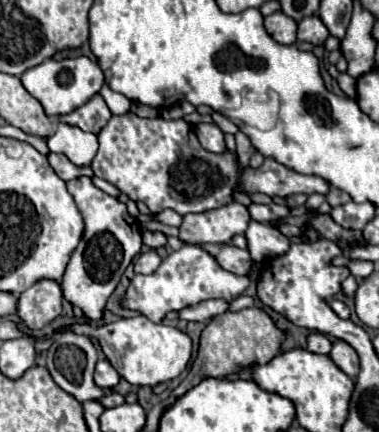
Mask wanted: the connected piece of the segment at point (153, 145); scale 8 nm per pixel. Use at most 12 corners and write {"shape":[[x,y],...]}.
{"shape":[[111,117],[91,161],[153,213],[233,193],[327,193],[267,157],[241,169],[183,119]]}

